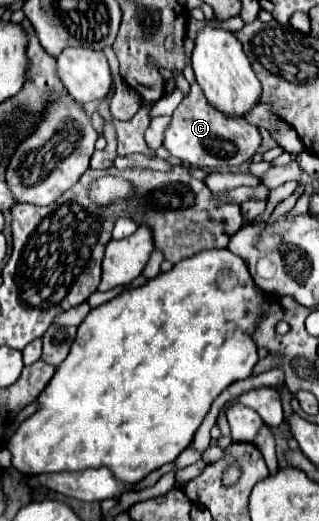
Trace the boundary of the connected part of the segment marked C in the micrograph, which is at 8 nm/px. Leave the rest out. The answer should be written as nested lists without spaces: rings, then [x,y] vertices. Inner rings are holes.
[[[199,84],[191,86],[191,92],[173,112],[173,120],[165,130],[165,148],[171,156],[179,158],[185,164],[197,168],[221,168],[221,166],[241,166],[257,152],[261,144],[261,134],[255,126],[251,126],[245,118],[231,120],[223,118],[211,106],[207,106],[207,98],[203,96]]]

